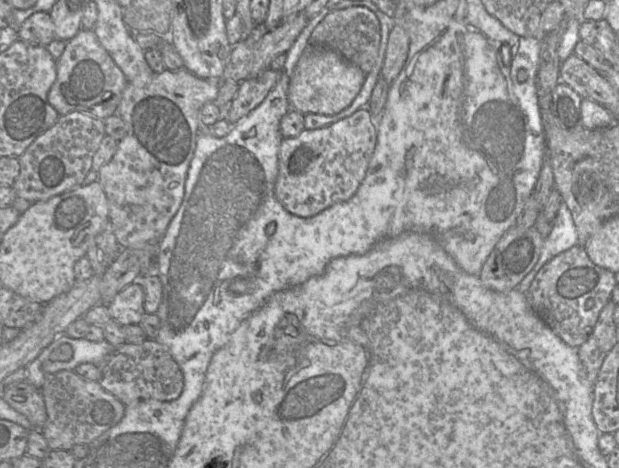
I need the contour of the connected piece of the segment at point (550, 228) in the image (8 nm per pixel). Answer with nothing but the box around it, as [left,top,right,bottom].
[531,202,578,281]

